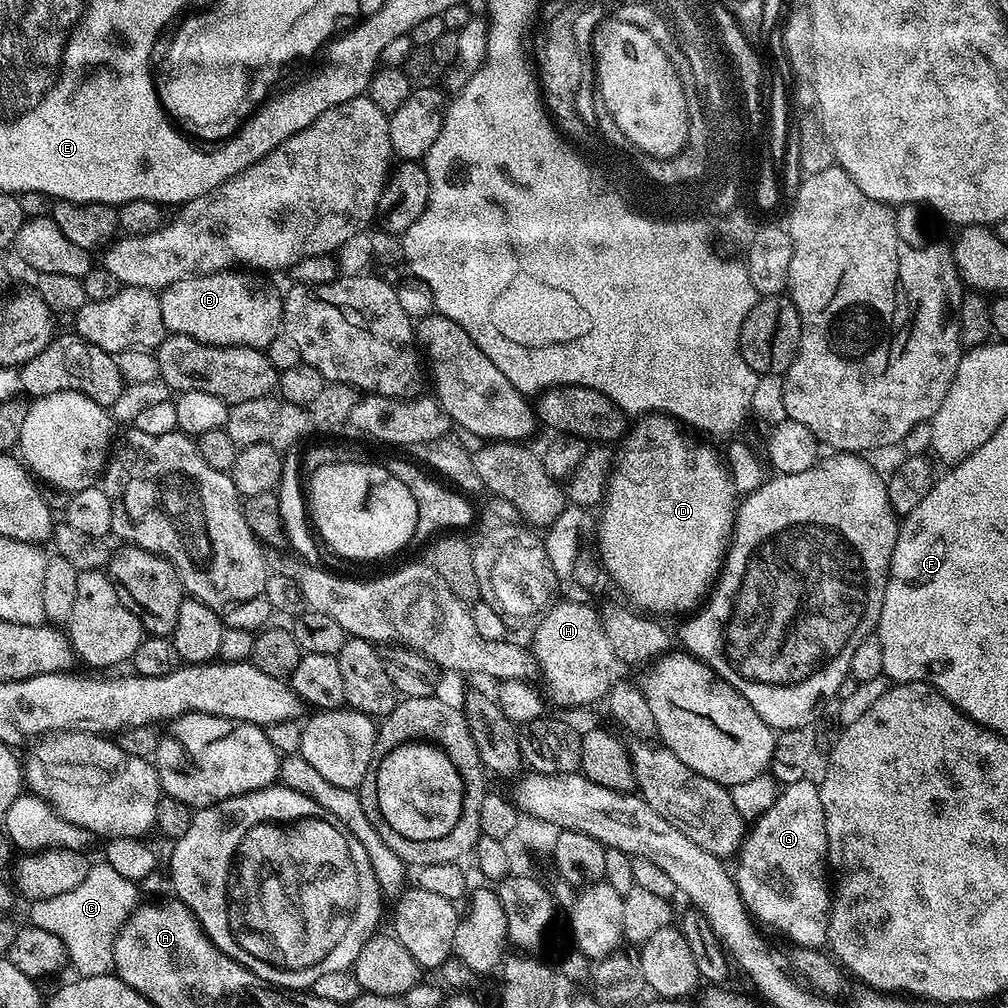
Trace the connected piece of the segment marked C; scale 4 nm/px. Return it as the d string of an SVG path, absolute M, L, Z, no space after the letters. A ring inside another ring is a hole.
M111 862L93 863L78 886L54 898L31 903L31 925L47 930L64 943L67 963L77 977L107 976L113 971L114 942L128 915L138 907L136 900L137 881L127 880L114 870Z

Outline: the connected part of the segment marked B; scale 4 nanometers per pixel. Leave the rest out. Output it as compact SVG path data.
M243 271L211 272L209 276L191 276L185 280L174 282L159 293L162 306L162 322L169 333L177 332L183 336L194 338L203 344L214 346L242 346L243 348L267 349L274 338L281 335L284 322L284 302L281 293L251 280Z

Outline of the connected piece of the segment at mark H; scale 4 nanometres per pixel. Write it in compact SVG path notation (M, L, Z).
M561 599L539 617L540 625L532 636L530 651L536 660L539 679L544 679L543 695L549 705L580 708L605 699L614 683L612 667L618 661L600 625L600 613L591 603L579 604Z

